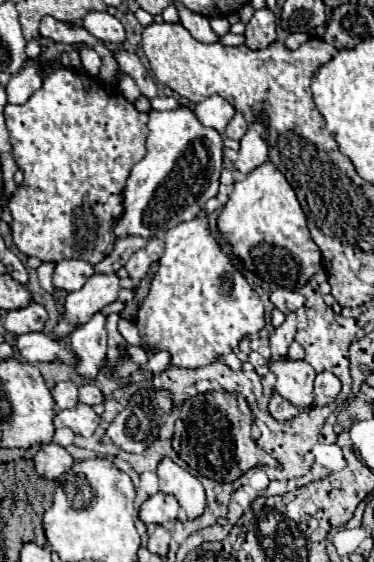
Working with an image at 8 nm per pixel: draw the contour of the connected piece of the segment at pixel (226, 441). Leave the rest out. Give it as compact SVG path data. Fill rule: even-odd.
M213 391L199 393L197 397L191 397L183 403L183 409L175 421L173 449L193 471L221 483L233 483L249 469L261 465L281 469L281 463L277 459L273 459L255 445L255 441L251 439L251 425L251 409L247 401L239 395Z

